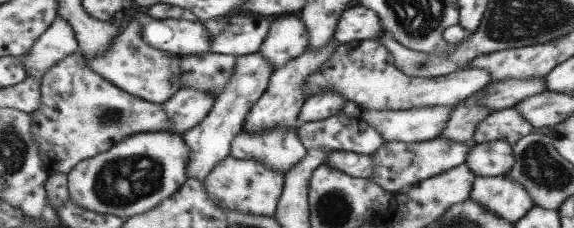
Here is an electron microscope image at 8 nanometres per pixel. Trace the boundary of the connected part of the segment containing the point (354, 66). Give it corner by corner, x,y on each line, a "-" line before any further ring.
377,39
339,44
329,60
321,65
319,72
309,76
306,94
310,97
330,88
340,92
348,101
356,102
363,109
411,110
423,106
459,105
493,82
491,73
481,68
465,69
441,78
407,76
395,66
393,58
395,56

